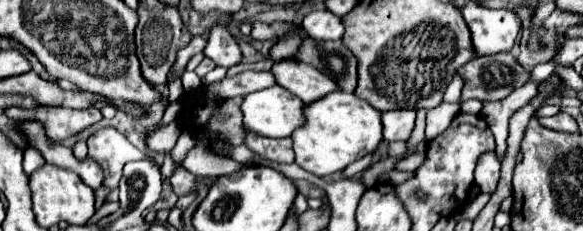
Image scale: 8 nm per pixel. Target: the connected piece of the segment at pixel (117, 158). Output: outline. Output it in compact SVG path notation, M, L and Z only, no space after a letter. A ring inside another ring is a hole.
M106 127L88 139L88 157L102 167L105 175L102 185L108 189L116 189L126 161L148 159L154 163L152 157L138 151L122 133L112 127Z

